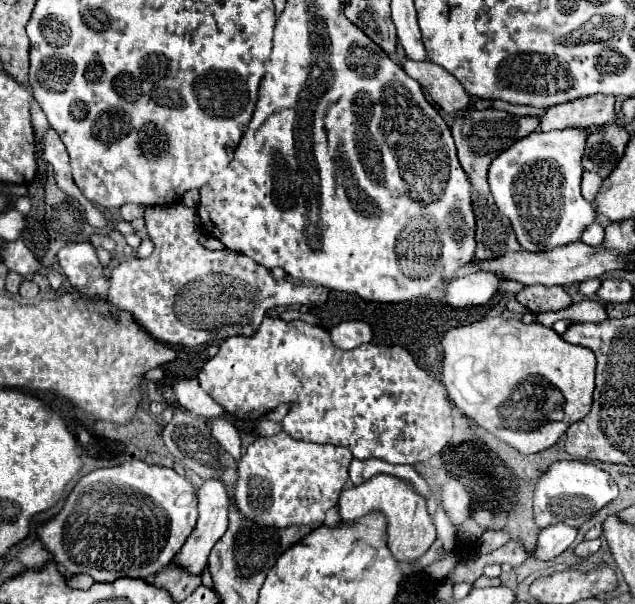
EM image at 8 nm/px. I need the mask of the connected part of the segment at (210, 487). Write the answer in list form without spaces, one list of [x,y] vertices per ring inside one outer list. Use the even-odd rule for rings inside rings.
[[[204,481],[202,489],[198,491],[198,523],[196,523],[192,535],[188,535],[184,547],[174,555],[172,563],[176,563],[178,567],[184,567],[184,571],[188,571],[192,575],[202,575],[202,571],[208,565],[210,549],[226,533],[226,527],[228,527],[228,495],[226,495],[226,489],[220,481]]]

